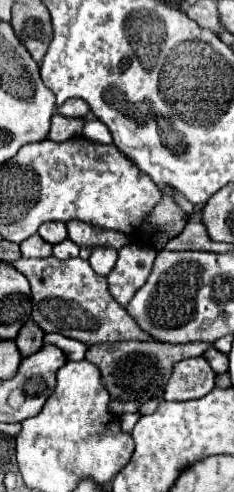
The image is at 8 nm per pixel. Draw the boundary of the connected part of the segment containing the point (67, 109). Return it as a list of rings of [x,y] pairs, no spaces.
[[[74,98],[74,100],[66,100],[66,104],[58,106],[58,112],[62,116],[70,116],[70,118],[84,118],[90,112],[90,108],[88,108],[88,104],[84,100]]]

